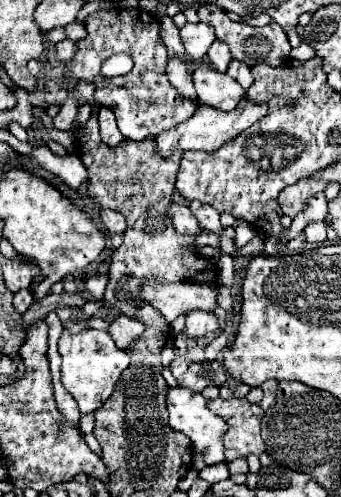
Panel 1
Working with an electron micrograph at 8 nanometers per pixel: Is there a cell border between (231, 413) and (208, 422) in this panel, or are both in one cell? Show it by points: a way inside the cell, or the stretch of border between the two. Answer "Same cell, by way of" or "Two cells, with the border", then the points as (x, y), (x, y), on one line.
Two cells, with the border (207, 401), (208, 409), (222, 417), (228, 424), (228, 430), (221, 436), (224, 446), (224, 462)

